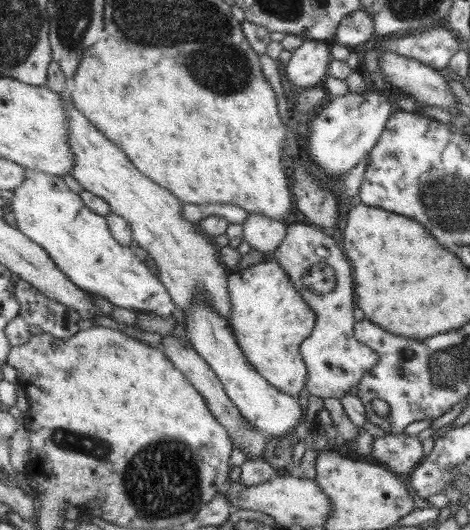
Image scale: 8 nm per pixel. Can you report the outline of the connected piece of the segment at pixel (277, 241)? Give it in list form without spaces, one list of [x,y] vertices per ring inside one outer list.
[[[251,213],[244,225],[244,239],[253,249],[271,254],[287,237],[288,224],[270,217]]]

